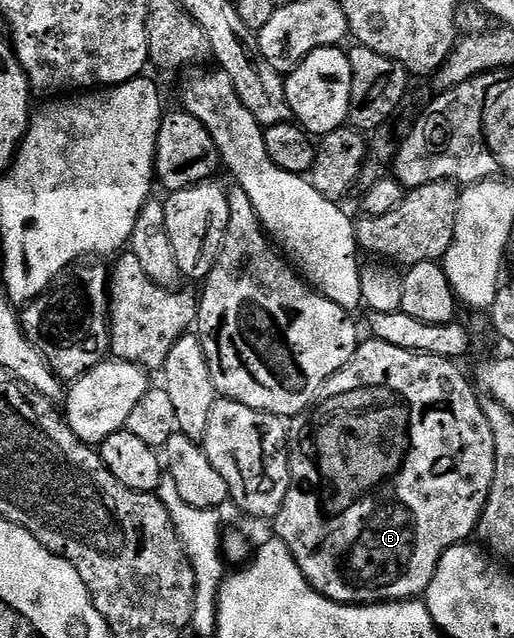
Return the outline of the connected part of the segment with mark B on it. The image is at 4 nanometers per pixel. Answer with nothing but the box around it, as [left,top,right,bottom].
[273,337,495,605]

